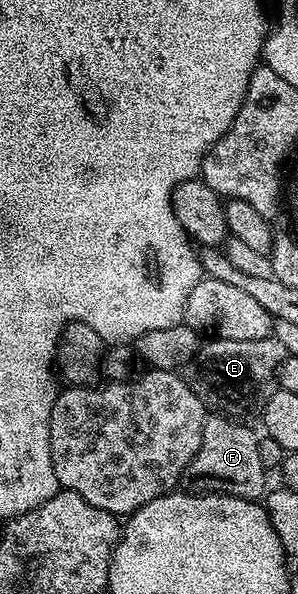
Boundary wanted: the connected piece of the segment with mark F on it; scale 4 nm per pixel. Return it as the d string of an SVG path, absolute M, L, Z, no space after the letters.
M220 415L206 416L203 427L203 439L199 443L199 451L187 463L185 473L181 476L180 484L191 493L222 493L235 499L247 499L248 501L260 502L266 496L265 477L267 471L263 462L259 459L258 434L253 434L248 429L248 424L237 419L230 419Z

